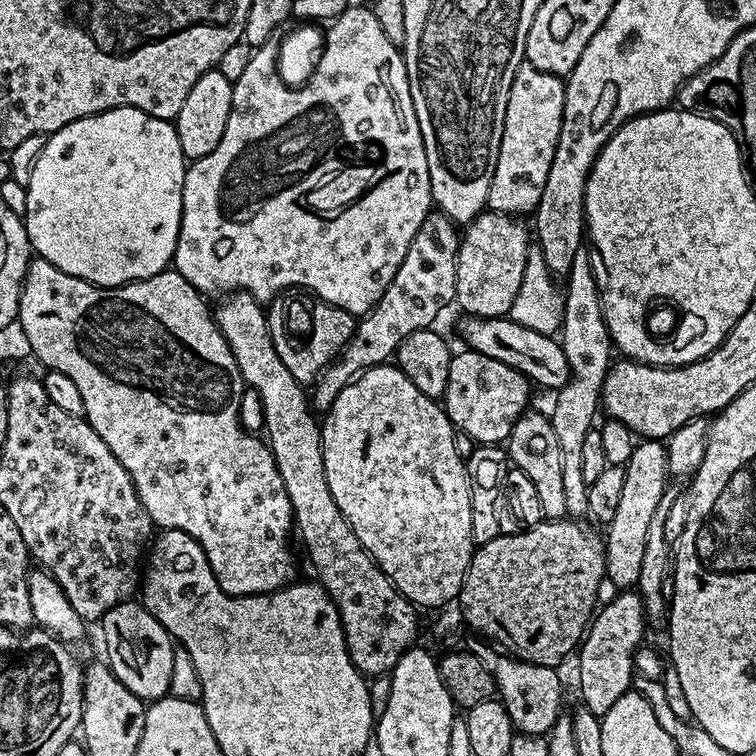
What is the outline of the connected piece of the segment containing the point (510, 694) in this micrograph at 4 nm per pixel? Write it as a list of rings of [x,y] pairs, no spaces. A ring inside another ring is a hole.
[[[477,647],[475,654],[482,666],[490,670],[496,683],[496,696],[510,714],[513,729],[526,736],[547,736],[557,717],[562,714],[560,703],[564,700],[564,688],[560,685],[559,671],[529,660],[517,660],[511,654],[492,648]]]

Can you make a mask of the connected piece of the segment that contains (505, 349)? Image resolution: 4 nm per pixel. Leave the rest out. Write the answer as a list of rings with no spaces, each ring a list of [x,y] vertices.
[[[465,315],[460,324],[460,336],[473,352],[486,354],[486,358],[494,358],[497,362],[506,362],[523,376],[527,376],[533,385],[541,384],[544,388],[558,390],[572,375],[566,362],[566,354],[562,350],[559,339],[555,335],[538,334],[538,330],[530,330],[527,326],[518,326],[518,322],[507,316],[495,316],[483,320],[480,316]]]

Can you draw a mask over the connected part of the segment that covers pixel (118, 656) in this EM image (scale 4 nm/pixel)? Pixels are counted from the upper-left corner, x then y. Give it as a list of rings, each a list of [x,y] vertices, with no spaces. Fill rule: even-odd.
[[[125,602],[114,606],[104,615],[104,619],[99,621],[98,628],[104,631],[104,648],[108,651],[106,663],[122,682],[122,686],[126,686],[126,690],[130,690],[139,700],[145,702],[160,700],[169,695],[170,674],[174,674],[174,654],[178,648],[162,622],[158,622],[158,618],[154,618],[154,614],[150,614],[150,610],[145,608],[143,603]]]

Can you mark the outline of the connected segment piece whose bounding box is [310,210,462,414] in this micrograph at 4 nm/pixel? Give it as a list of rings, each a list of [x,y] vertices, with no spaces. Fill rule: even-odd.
[[[439,210],[429,212],[428,217],[418,226],[418,234],[414,234],[414,242],[410,242],[410,250],[406,250],[406,258],[402,258],[402,266],[398,266],[398,274],[386,286],[382,298],[368,311],[367,316],[357,319],[354,334],[348,340],[348,345],[340,351],[337,359],[332,360],[324,367],[323,372],[316,377],[314,387],[310,392],[310,403],[317,413],[326,414],[330,406],[334,406],[334,398],[342,394],[342,390],[350,381],[356,379],[360,373],[379,364],[389,363],[395,357],[400,343],[414,330],[433,327],[440,316],[440,311],[456,298],[456,259],[462,236],[457,225],[450,217]]]

